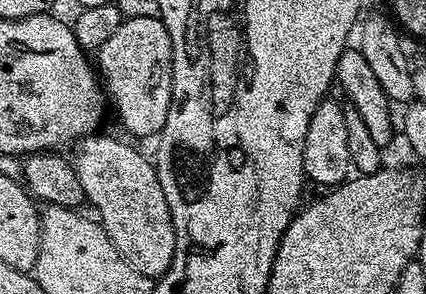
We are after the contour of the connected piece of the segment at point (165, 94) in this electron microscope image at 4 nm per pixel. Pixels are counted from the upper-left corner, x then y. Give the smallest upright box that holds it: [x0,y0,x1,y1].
[95,16,173,135]

